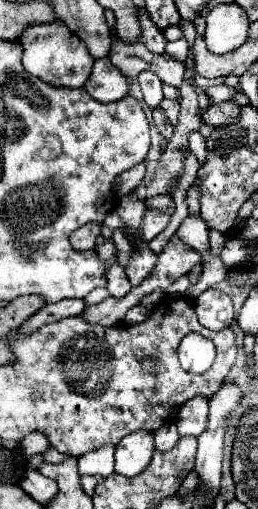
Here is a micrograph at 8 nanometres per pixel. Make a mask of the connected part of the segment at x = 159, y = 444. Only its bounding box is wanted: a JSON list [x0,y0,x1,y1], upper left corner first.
[155,422,179,450]

